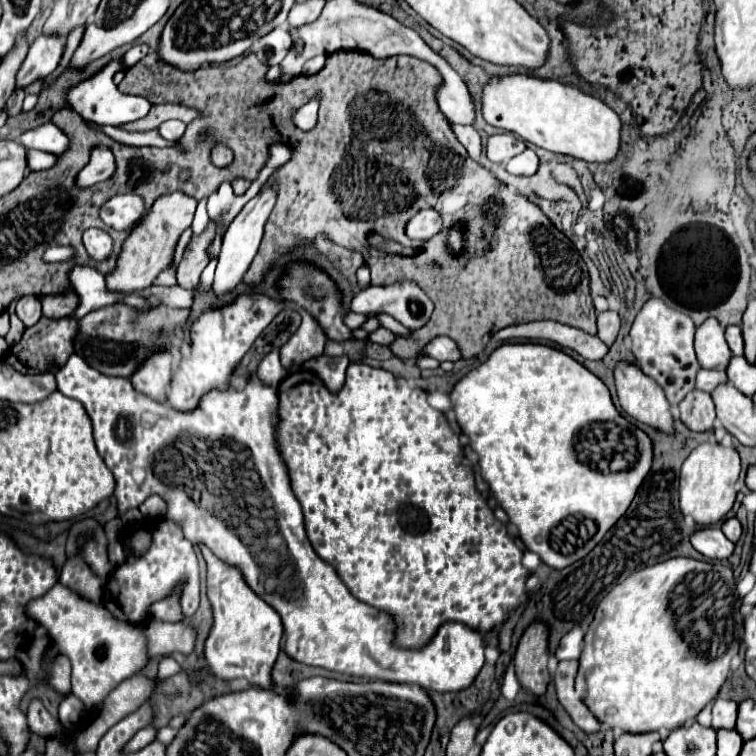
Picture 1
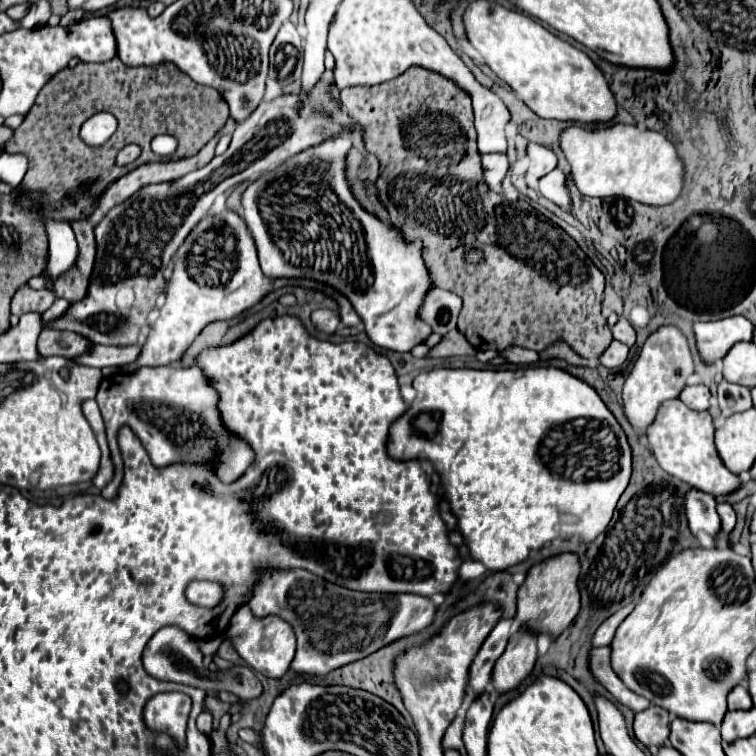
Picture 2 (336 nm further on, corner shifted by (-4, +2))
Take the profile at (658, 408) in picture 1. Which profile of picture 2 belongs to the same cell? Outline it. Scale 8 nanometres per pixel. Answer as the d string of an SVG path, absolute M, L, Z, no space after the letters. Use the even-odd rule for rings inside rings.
M679 399L661 403L655 421L647 427L647 439L657 463L671 475L683 479L695 489L711 495L727 495L741 485L741 479L731 475L719 459L713 445L713 421L709 411L691 411Z

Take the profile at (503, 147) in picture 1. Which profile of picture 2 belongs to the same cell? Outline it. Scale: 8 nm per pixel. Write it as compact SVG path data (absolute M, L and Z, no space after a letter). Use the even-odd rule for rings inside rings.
M529 143L527 145L527 157L529 157L529 173L535 177L543 177L547 171L557 167L557 157L551 149L539 145L539 143Z

